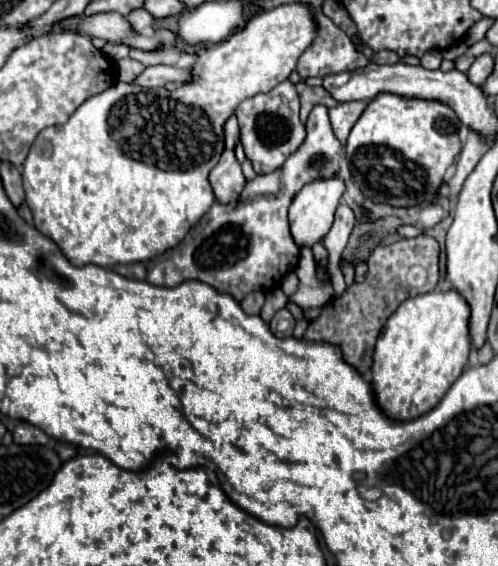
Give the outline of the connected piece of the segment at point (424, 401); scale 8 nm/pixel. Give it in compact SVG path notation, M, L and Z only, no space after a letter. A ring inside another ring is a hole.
M455 290L405 300L381 330L371 364L371 388L381 412L399 422L427 414L461 376L469 358L469 306Z

